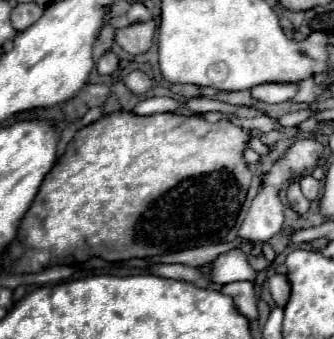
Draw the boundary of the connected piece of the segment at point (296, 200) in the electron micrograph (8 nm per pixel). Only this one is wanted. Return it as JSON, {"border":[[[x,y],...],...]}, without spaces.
{"border":[[[297,182],[289,184],[289,188],[287,188],[287,200],[289,200],[289,206],[291,206],[297,214],[305,214],[305,212],[309,210],[309,204],[311,204],[311,202],[301,194],[301,188],[299,188]]]}

